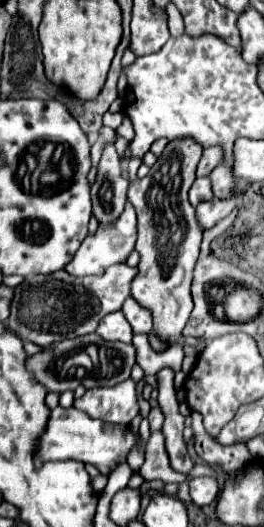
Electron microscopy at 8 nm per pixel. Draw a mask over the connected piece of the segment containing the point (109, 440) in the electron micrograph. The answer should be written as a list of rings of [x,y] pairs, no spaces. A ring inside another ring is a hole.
[[[56,407],[52,409],[46,433],[40,437],[38,443],[38,457],[44,461],[62,461],[62,459],[76,459],[80,463],[94,465],[102,475],[108,475],[114,467],[126,463],[128,453],[142,443],[140,433],[134,433],[130,425],[112,425],[100,419],[92,419],[74,407]]]

